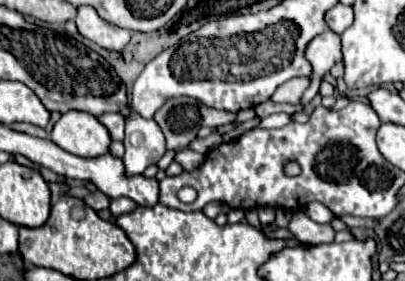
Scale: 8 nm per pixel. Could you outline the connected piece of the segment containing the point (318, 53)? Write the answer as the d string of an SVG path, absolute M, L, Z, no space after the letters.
M326 29L322 35L314 37L310 41L310 47L306 47L306 59L310 59L312 63L312 83L304 92L301 104L308 104L319 92L321 84L320 78L324 73L328 73L332 69L332 65L336 61L342 59L342 41L340 35Z

